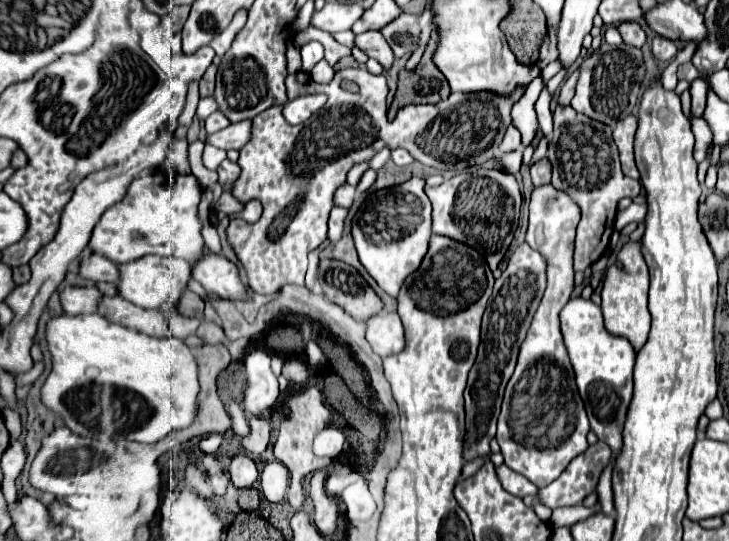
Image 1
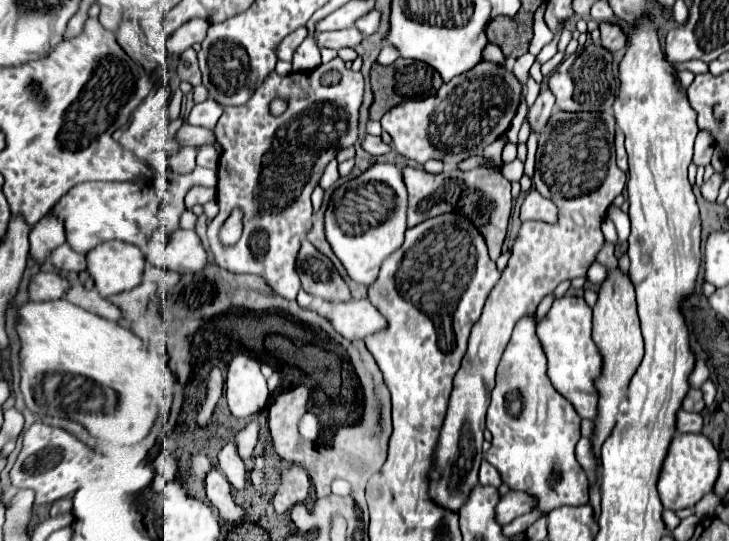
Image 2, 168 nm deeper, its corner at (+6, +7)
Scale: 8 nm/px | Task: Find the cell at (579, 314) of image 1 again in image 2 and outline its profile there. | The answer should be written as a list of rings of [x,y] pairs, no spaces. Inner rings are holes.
[[[562,296],[536,324],[536,334],[540,338],[540,344],[544,346],[544,354],[548,360],[548,380],[552,382],[552,386],[560,392],[560,396],[576,406],[580,418],[594,420],[598,404],[594,380],[600,376],[602,360],[590,336],[590,316],[592,308],[582,296]]]

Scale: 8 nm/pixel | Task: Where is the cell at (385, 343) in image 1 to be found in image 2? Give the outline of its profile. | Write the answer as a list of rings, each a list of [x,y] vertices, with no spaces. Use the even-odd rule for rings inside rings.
[[[300,290],[296,302],[300,308],[312,310],[318,316],[326,318],[332,328],[346,340],[362,340],[364,336],[386,328],[384,316],[368,300],[348,300],[332,304]]]

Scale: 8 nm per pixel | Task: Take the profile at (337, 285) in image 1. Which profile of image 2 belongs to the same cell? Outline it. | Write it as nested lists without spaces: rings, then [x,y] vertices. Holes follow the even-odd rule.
[[[306,238],[300,242],[296,270],[302,288],[308,294],[330,302],[346,302],[352,298],[346,282],[340,278],[334,264],[326,256],[322,256]]]

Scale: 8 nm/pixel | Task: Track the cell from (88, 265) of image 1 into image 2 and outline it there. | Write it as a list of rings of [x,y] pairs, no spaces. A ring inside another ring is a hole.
[[[60,244],[58,248],[54,248],[48,256],[48,264],[58,268],[58,270],[86,270],[86,258],[84,254],[74,252],[68,244]]]

